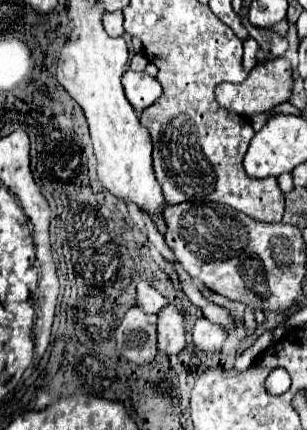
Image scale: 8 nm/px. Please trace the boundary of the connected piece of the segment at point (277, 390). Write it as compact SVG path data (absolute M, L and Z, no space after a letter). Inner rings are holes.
M283 368L273 370L265 381L265 387L271 395L281 395L291 386L291 378Z

